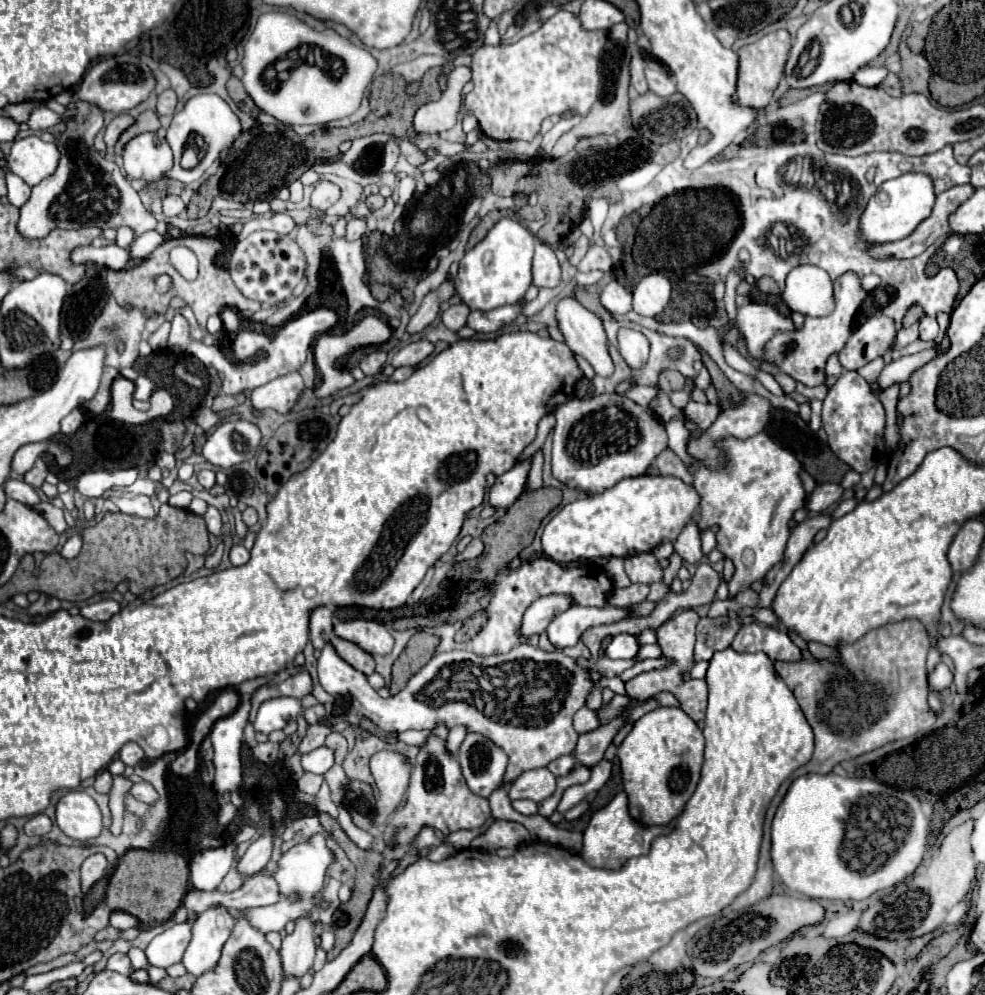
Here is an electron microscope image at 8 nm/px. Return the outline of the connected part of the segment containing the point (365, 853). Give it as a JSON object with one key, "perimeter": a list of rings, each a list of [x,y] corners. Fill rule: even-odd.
{"perimeter":[[[325,812],[319,814],[319,820],[321,820],[323,828],[325,828],[325,830],[327,830],[327,832],[339,842],[339,846],[347,852],[349,860],[351,860],[353,866],[357,868],[357,874],[355,874],[355,886],[353,886],[353,896],[351,896],[349,902],[341,904],[341,910],[349,916],[349,920],[347,920],[345,926],[337,926],[337,928],[335,928],[335,948],[327,954],[327,960],[333,960],[343,948],[349,946],[349,942],[351,942],[351,938],[353,938],[353,934],[355,934],[355,930],[359,928],[359,924],[361,924],[361,920],[363,920],[363,916],[365,916],[367,904],[369,904],[369,900],[371,900],[371,896],[373,896],[373,890],[375,890],[375,886],[379,884],[379,870],[381,870],[381,864],[383,864],[383,856],[377,854],[375,850],[359,850],[359,848],[347,838],[347,834],[341,830],[339,822],[337,822],[335,818],[331,818],[329,814],[325,814]]]}

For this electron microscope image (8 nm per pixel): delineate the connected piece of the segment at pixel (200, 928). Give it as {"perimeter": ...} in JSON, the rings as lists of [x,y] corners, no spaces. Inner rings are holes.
{"perimeter":[[[225,908],[207,910],[197,916],[197,922],[193,926],[193,938],[181,960],[189,974],[201,976],[215,970],[221,958],[223,944],[231,936],[233,924],[235,922]]]}

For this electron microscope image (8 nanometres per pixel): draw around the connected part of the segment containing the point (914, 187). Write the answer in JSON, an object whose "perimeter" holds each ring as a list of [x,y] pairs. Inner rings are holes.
{"perimeter":[[[903,174],[899,178],[887,180],[871,196],[867,208],[859,216],[859,240],[867,244],[885,244],[909,236],[919,222],[923,222],[935,204],[933,184],[927,174]]]}

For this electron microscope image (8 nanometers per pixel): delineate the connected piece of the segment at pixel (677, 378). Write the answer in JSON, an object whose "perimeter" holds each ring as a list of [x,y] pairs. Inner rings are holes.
{"perimeter":[[[665,370],[659,376],[659,386],[665,392],[669,392],[669,388],[671,390],[683,390],[685,388],[685,378],[679,372],[675,372],[675,370]]]}

